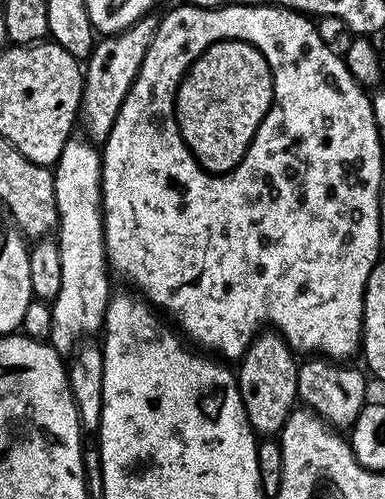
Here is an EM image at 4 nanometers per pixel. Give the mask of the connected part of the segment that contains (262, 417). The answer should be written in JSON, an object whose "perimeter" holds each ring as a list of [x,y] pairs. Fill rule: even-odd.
{"perimeter":[[[261,333],[253,339],[246,353],[238,361],[238,370],[235,372],[246,417],[253,431],[260,437],[279,436],[280,430],[286,425],[286,417],[290,417],[290,413],[298,403],[297,356],[284,340],[283,335],[268,334],[272,335]]]}

